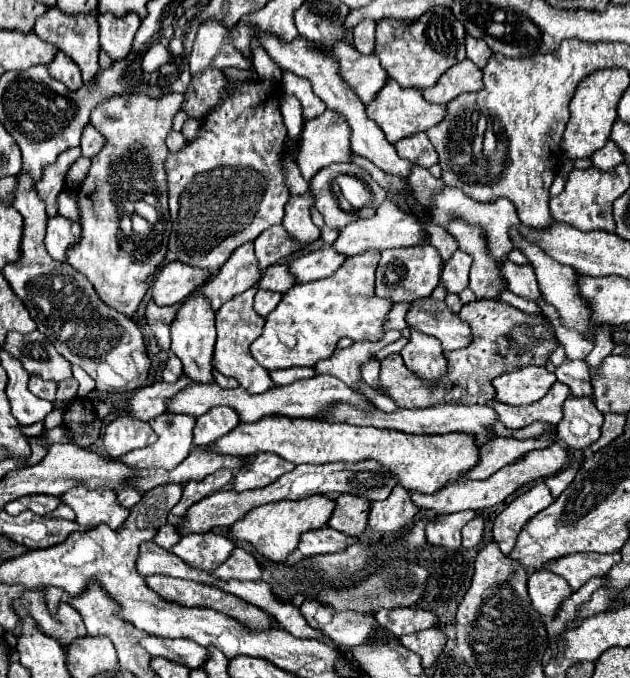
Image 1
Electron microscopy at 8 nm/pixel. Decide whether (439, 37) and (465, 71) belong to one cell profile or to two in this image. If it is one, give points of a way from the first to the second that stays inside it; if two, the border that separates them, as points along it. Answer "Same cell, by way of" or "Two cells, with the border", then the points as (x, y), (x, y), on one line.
Two cells, with the border (423, 91), (437, 84), (438, 80), (448, 71), (448, 68), (454, 67), (454, 64), (457, 64), (466, 57)

